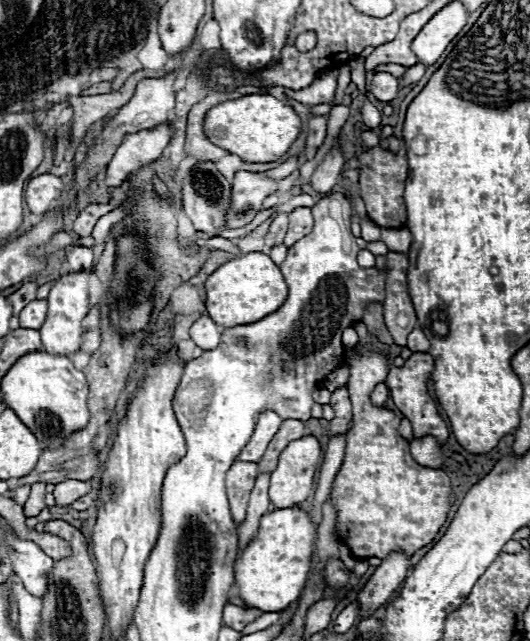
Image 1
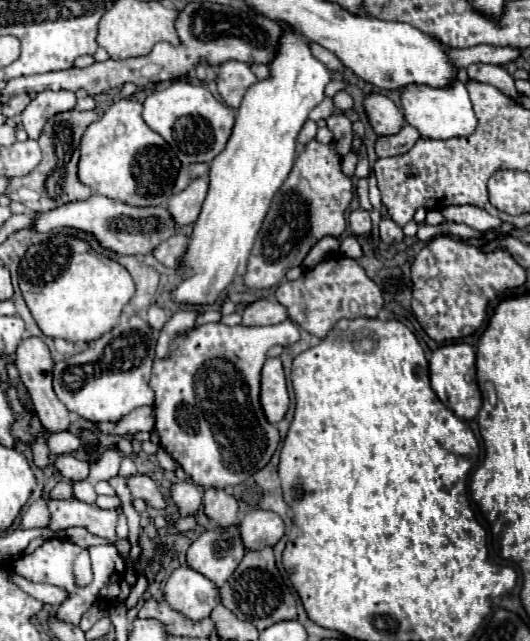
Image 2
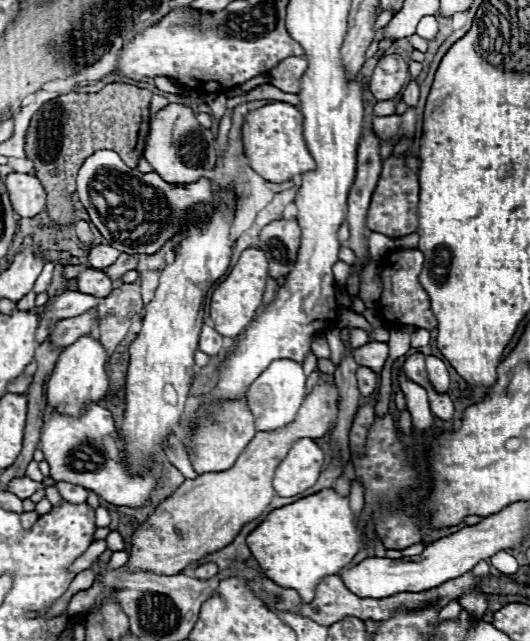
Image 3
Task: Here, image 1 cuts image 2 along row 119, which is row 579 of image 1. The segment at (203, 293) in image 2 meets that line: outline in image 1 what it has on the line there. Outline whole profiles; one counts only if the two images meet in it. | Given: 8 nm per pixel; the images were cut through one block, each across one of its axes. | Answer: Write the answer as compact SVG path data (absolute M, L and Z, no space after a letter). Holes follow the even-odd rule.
M282 508L274 510L262 516L260 520L260 530L256 538L242 550L240 558L234 564L236 572L236 582L240 586L240 598L250 606L250 608L260 608L262 612L282 612L286 610L292 602L296 602L302 596L302 590L306 586L308 574L310 574L310 564L312 564L312 554L314 554L314 540L316 540L316 528L308 512L302 508Z

